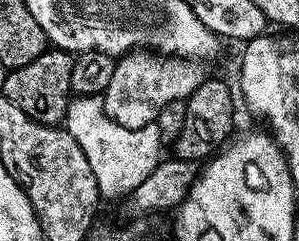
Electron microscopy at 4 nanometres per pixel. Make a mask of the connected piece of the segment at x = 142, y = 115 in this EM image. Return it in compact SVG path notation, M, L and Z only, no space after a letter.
M130 51L117 61L115 75L107 83L103 94L103 112L113 121L125 125L128 129L141 129L156 122L158 115L173 100L186 100L206 80L207 73L200 69L198 62L178 55L158 55L153 51Z

